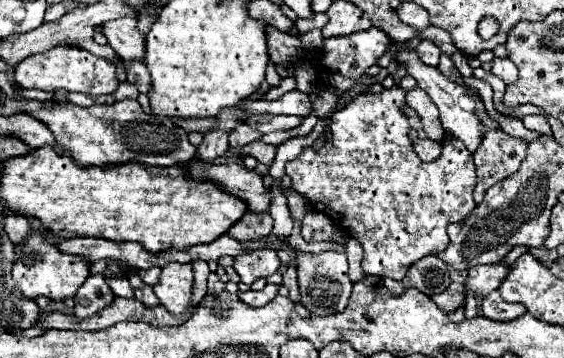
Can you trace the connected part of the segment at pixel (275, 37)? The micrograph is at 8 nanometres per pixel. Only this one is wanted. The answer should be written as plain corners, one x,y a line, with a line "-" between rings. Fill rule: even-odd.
267,27
267,45
273,63
293,63
299,59
301,39
297,35
289,35
277,31
275,27

